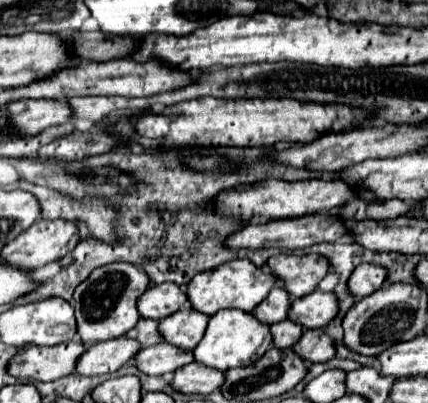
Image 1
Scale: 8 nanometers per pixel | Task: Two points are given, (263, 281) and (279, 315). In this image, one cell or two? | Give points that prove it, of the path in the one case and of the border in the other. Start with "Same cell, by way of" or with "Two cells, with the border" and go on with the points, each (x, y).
Two cells, with the border (253, 312), (255, 310), (255, 307), (257, 305), (260, 305), (261, 301), (264, 301), (267, 298), (267, 295), (276, 287), (276, 284), (280, 283)

